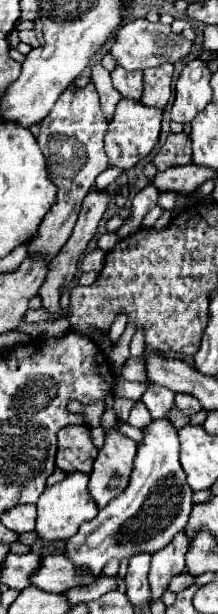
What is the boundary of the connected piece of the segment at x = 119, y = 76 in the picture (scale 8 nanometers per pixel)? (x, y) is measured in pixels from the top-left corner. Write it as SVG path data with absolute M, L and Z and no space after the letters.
M117 66L111 72L111 80L115 90L119 90L119 94L123 98L133 98L139 100L143 94L143 72L127 72L121 66Z

